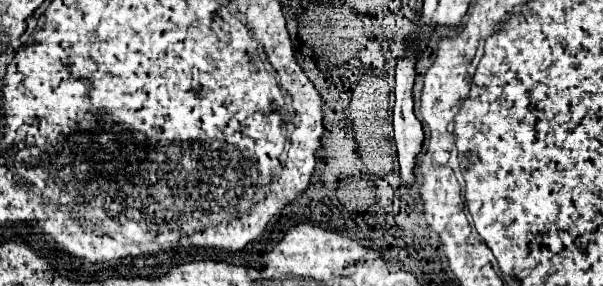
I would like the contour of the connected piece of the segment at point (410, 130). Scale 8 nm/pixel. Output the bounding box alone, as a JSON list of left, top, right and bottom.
[394,51,424,187]

